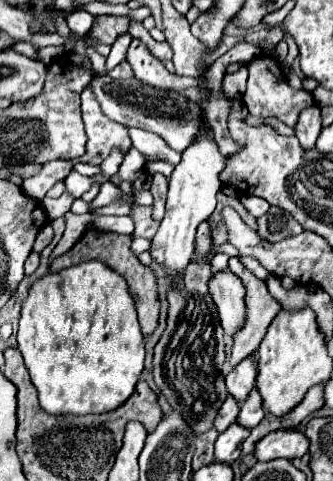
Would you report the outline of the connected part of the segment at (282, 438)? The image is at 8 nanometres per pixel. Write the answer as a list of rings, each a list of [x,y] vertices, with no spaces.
[[[275,430],[255,444],[255,456],[261,462],[301,458],[309,448],[309,438],[299,430]]]

